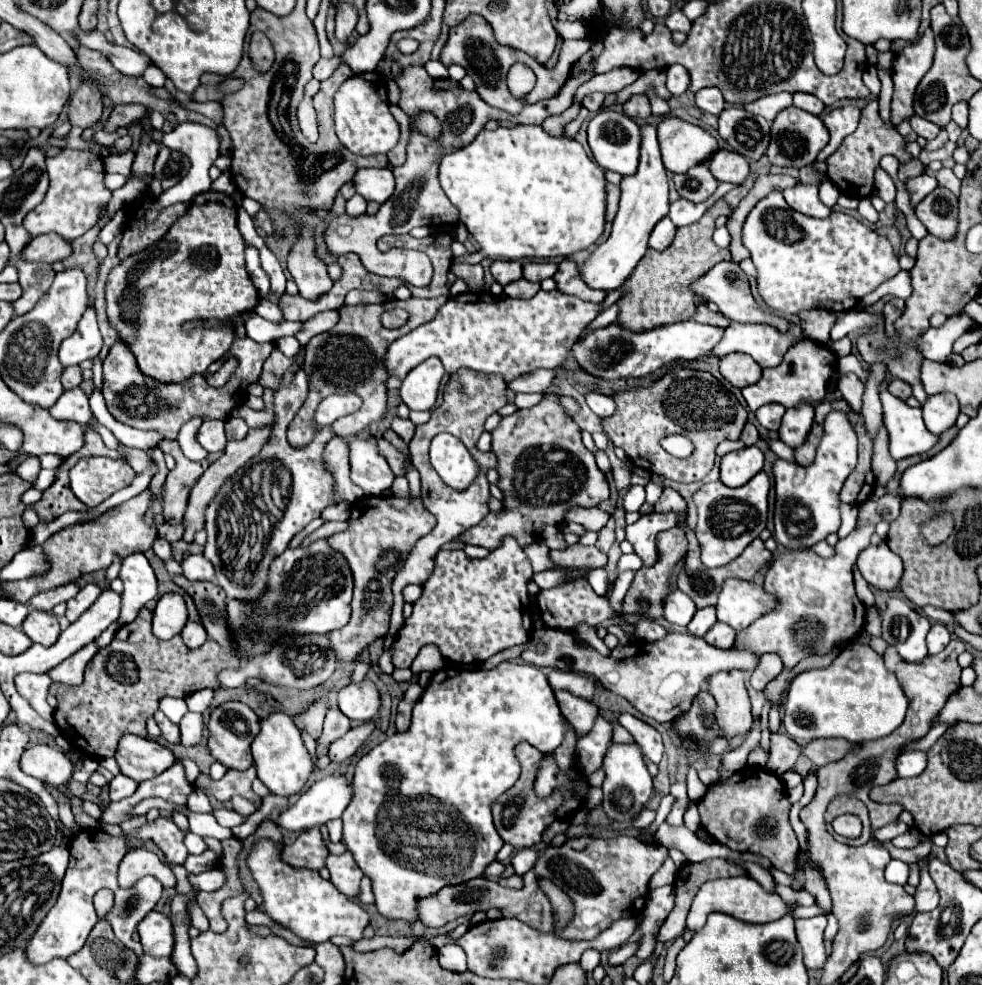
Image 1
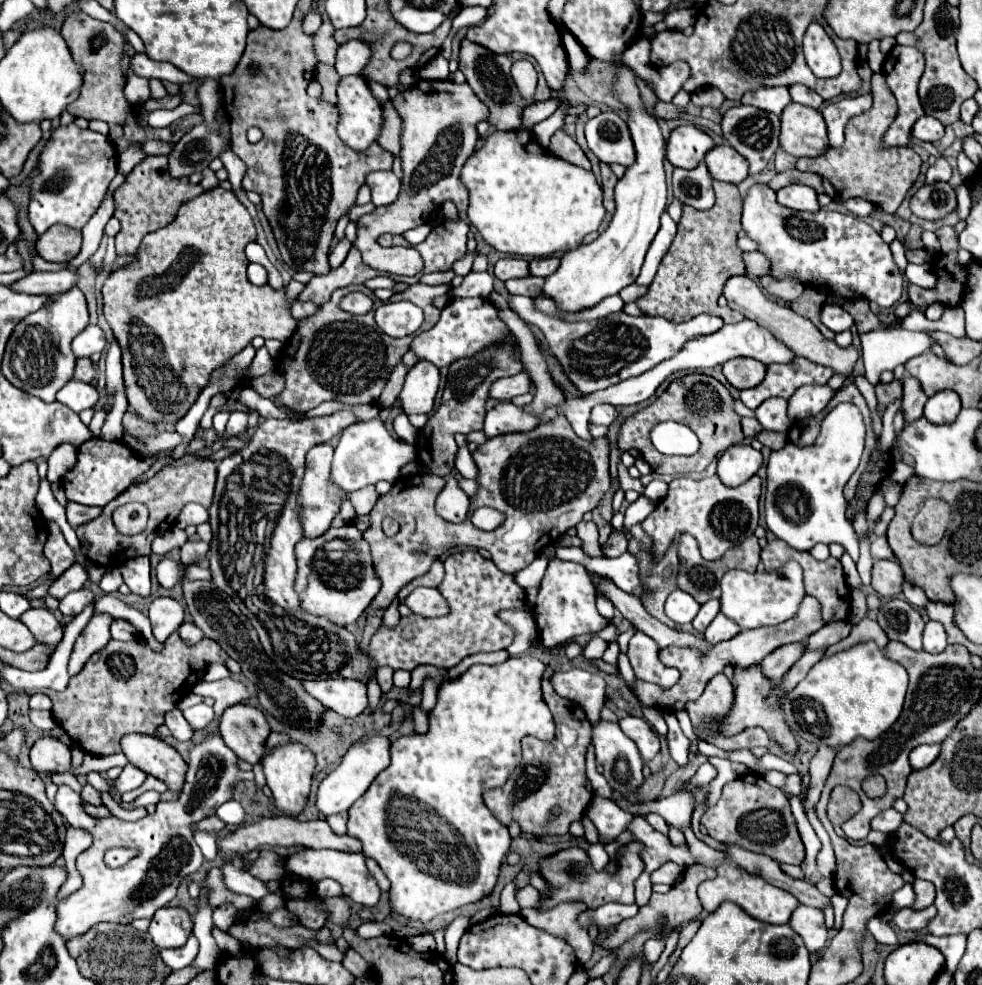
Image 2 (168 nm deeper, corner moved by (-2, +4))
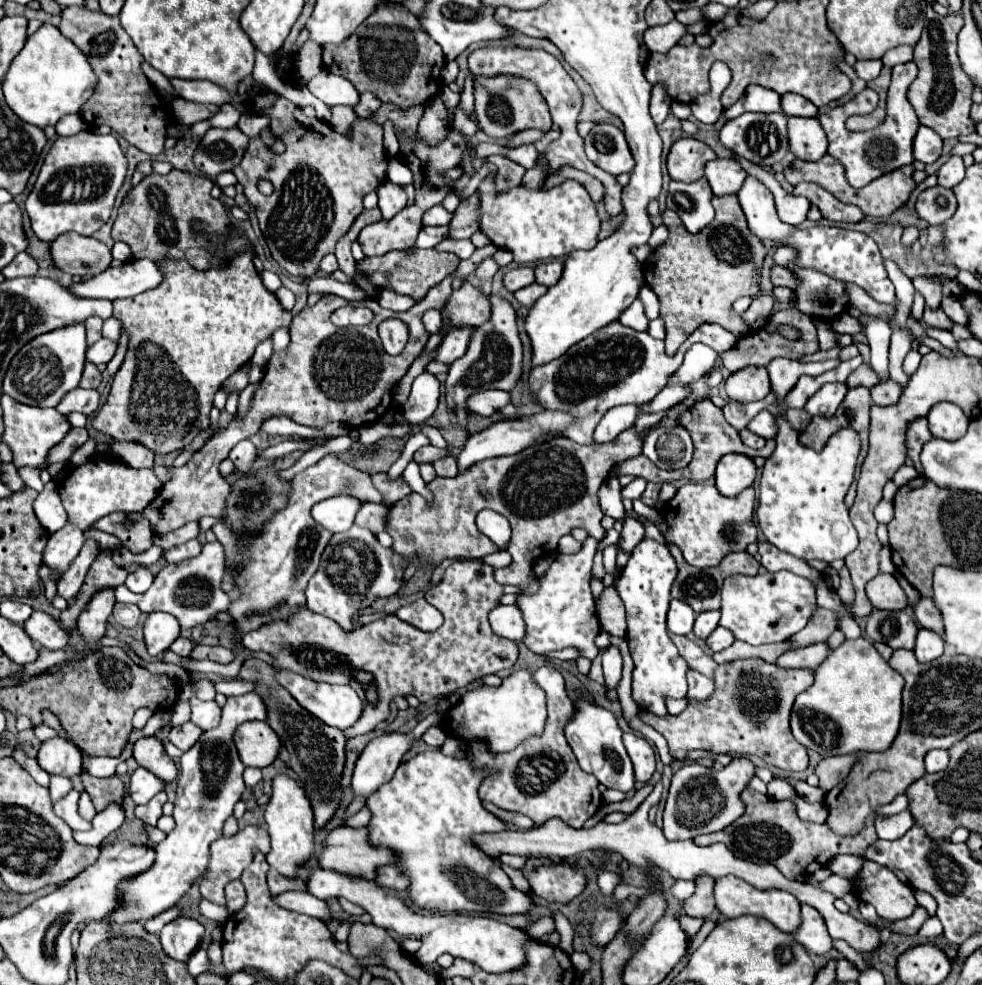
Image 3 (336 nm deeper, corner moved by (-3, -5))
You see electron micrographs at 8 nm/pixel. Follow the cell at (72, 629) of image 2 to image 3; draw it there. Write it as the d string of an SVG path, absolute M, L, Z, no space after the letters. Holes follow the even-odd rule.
M219 541L203 545L203 551L177 565L165 565L161 573L157 575L157 581L161 577L161 593L157 589L157 583L151 585L151 589L143 595L131 593L125 585L115 587L115 601L121 603L135 603L143 613L153 613L153 611L165 611L171 613L179 619L181 627L191 629L197 623L209 621L209 617L217 615L219 611L227 611L229 607L229 597L221 591L221 579L223 579L223 565L225 565L225 553L223 545Z

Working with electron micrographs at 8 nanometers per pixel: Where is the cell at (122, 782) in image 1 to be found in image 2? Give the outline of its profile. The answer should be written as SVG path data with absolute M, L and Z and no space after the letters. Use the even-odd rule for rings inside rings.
M126 764L124 766L124 770L122 770L122 774L118 776L118 780L114 782L114 786L116 786L116 790L118 792L130 792L130 790L134 790L134 788L138 788L138 786L142 786L142 782L146 780L146 772L142 772L138 766L134 766L134 764Z

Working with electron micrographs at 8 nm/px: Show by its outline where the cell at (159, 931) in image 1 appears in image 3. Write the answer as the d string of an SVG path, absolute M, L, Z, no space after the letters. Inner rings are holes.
M177 917L161 929L159 941L169 957L173 957L175 961L185 961L199 947L201 935L203 935L201 923L197 923L191 917Z

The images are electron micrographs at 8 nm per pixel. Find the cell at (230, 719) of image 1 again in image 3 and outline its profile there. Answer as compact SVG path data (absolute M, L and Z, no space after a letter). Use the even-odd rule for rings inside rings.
M245 721L233 735L235 747L245 767L263 769L279 753L279 739L265 721Z

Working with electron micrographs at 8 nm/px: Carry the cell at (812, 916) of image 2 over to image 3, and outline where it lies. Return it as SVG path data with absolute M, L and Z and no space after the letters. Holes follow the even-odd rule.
M801 905L801 925L797 927L793 937L807 951L817 955L823 955L831 949L831 937L827 933L825 921L821 919L819 911L809 905Z

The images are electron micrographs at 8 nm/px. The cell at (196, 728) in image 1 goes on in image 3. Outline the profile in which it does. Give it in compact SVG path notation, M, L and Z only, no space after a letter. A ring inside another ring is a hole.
M198 698L191 699L191 723L195 723L197 727L201 727L203 731L217 727L221 717L221 709L217 707L215 701L203 703Z

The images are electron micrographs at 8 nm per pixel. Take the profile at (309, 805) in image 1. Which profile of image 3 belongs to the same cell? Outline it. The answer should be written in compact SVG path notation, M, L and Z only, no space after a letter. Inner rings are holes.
M431 713L431 715L427 715L423 721L419 721L417 727L415 727L411 733L407 733L407 735L395 735L395 733L389 733L389 735L381 735L381 737L371 739L371 741L367 743L367 747L363 749L363 753L359 755L359 759L357 759L357 763L355 763L355 769L353 769L353 777L351 777L353 799L355 799L355 797L363 797L363 799L367 799L367 797L373 795L383 783L391 781L395 769L399 767L403 755L409 751L411 743L413 743L417 737L421 737L431 725L437 725L437 723L439 723L439 715L437 715L437 713Z

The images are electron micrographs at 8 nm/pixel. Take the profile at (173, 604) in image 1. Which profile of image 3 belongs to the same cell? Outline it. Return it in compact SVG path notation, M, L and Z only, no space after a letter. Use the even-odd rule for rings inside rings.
M151 613L145 621L145 645L147 651L157 657L161 655L177 637L179 637L179 623L169 613Z

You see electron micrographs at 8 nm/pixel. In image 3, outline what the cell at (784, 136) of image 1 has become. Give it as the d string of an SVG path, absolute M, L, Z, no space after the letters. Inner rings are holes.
M787 117L789 149L797 159L819 161L827 153L825 131L817 117Z

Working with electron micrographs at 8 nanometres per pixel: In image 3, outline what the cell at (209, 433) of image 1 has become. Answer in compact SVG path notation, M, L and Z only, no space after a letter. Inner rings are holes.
M111 441L109 447L113 455L131 467L151 467L155 463L155 453L137 441Z

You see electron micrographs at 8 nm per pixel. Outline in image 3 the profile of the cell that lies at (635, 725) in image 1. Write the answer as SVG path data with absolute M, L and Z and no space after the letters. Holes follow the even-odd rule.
M625 733L623 743L625 743L625 749L633 761L633 767L635 767L635 779L639 783L647 783L649 777L655 773L653 747L647 743L647 739L643 739L637 733Z

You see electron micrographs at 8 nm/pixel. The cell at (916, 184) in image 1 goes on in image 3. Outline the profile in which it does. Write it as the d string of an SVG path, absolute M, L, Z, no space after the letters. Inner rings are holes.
M953 155L953 157L949 157L947 163L941 165L941 169L939 169L939 173L937 173L937 183L939 183L941 187L951 189L951 187L955 187L957 183L961 183L963 177L965 177L963 161L961 161L961 157Z

